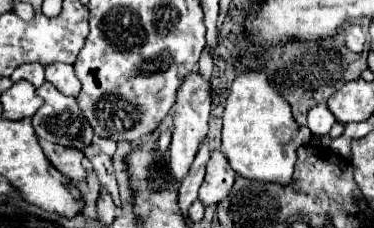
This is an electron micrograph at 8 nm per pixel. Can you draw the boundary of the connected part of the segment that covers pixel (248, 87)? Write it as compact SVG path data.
M263 71L241 73L231 89L223 111L223 145L221 151L237 175L253 181L271 181L289 185L297 163L297 147L311 141L311 131L295 123L289 103L269 85Z

